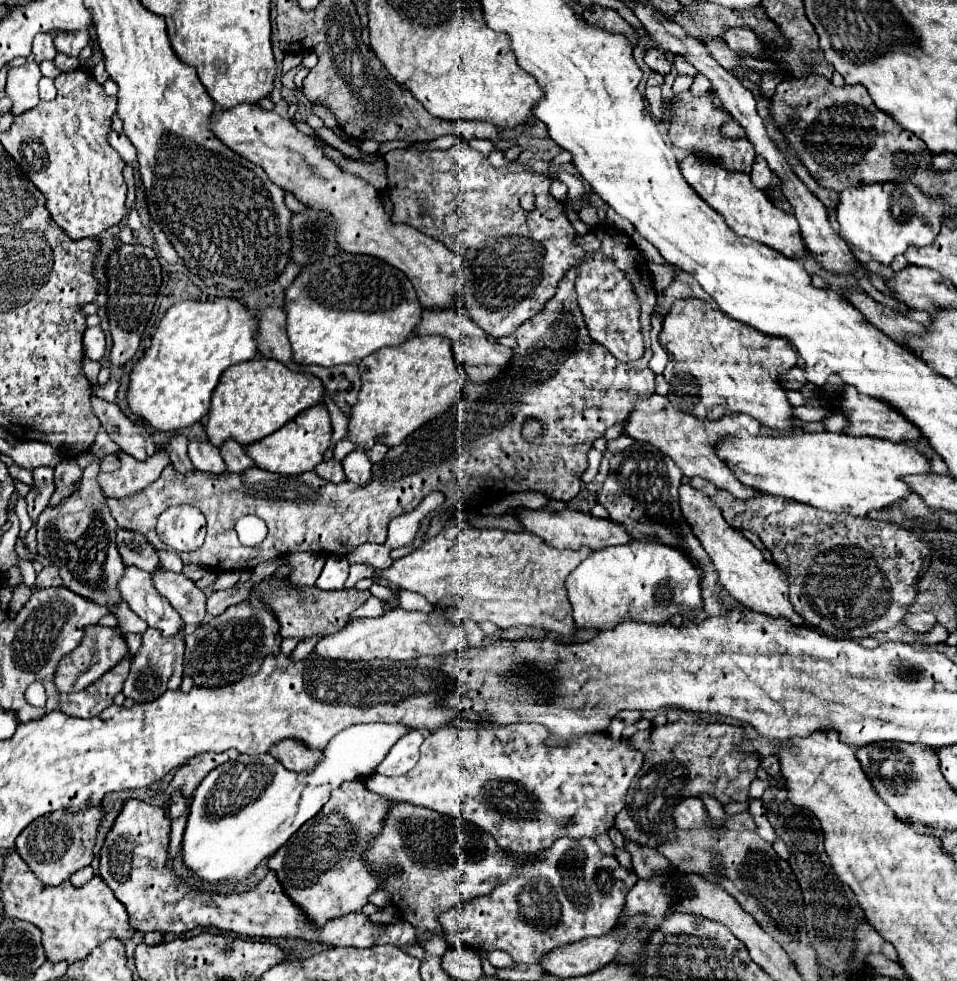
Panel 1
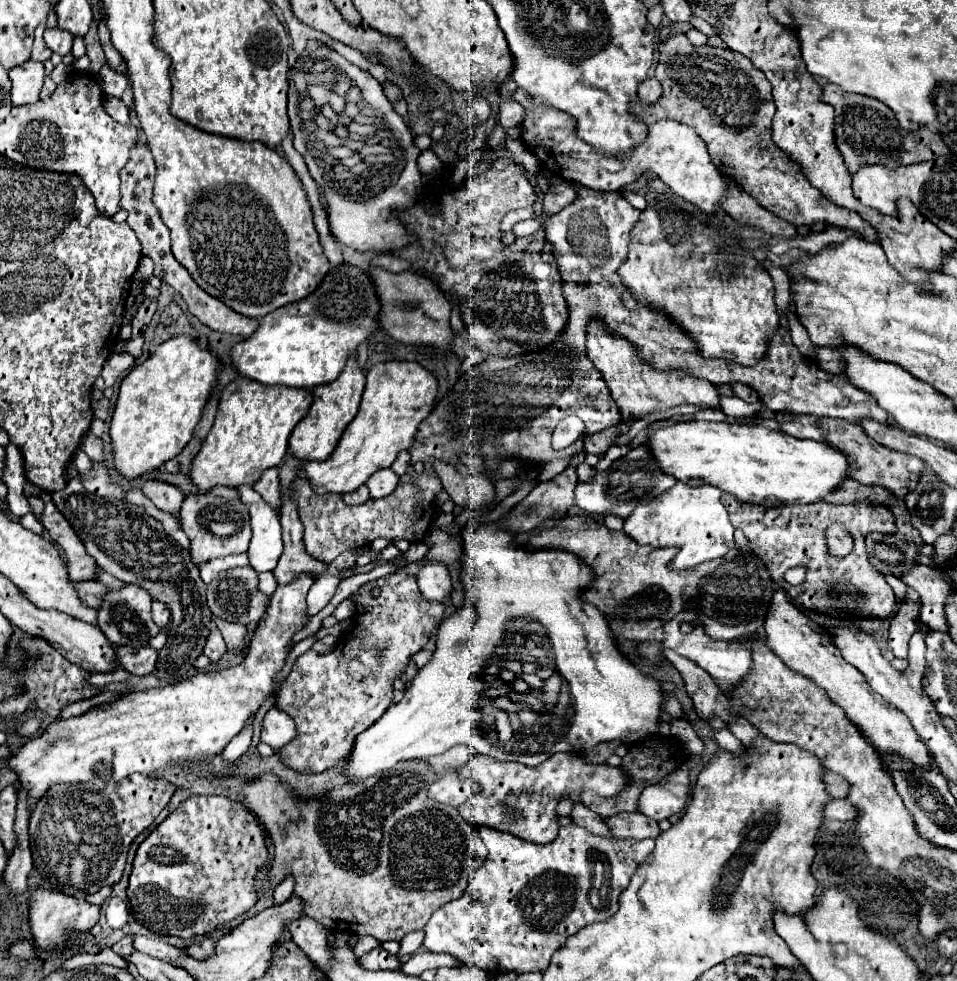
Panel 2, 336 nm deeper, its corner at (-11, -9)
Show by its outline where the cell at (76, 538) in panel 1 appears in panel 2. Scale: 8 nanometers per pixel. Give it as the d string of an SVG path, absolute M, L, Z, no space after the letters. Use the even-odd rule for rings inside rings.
M129 584L121 590L109 590L103 606L99 608L99 628L115 646L147 646L159 628L151 620L151 596L137 584Z

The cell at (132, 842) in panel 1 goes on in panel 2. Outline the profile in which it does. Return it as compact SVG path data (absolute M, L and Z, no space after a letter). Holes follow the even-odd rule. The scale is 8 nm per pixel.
M191 796L139 846L127 898L135 920L157 934L191 940L245 914L257 902L255 876L269 852L257 818L227 796Z

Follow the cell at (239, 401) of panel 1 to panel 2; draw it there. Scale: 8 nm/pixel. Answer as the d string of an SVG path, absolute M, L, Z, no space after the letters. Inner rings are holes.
M247 378L227 384L219 396L215 424L191 462L189 478L197 492L207 494L215 486L253 486L267 468L279 466L287 454L289 434L307 414L311 400L313 396L305 388L259 386Z

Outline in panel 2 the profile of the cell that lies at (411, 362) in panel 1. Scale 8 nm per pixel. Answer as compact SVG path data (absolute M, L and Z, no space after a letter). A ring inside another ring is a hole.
M381 362L367 372L365 392L357 416L349 422L339 438L333 454L325 462L311 460L305 464L307 480L315 494L355 492L367 478L397 458L401 450L411 446L419 424L427 418L437 396L437 380L431 372L415 362Z

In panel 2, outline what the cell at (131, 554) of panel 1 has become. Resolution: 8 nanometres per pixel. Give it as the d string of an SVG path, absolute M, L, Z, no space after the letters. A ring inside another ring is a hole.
M79 476L69 480L63 490L53 492L53 500L59 512L63 512L71 522L73 530L85 544L87 554L95 558L99 568L127 584L145 588L153 600L167 604L171 610L171 624L167 644L159 652L157 678L165 684L181 680L191 672L193 660L203 654L205 640L211 632L211 610L203 600L207 586L203 584L189 550L179 546L141 506L115 498L89 498L85 488L79 484Z

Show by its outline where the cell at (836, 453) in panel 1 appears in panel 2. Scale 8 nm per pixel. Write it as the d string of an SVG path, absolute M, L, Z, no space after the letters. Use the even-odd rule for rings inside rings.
M683 420L655 430L645 444L663 474L675 476L689 486L717 486L741 502L751 504L781 506L819 502L849 476L849 462L835 448L815 440L799 440L763 426Z

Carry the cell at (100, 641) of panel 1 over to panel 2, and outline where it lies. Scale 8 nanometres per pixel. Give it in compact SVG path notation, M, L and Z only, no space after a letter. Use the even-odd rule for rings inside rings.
M117 646L115 648L121 668L135 676L147 676L155 670L157 664L157 650L151 646L141 646L141 648L131 648L131 646Z

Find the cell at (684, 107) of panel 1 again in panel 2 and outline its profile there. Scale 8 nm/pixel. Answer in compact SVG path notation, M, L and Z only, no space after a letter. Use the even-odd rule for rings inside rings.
M675 34L659 44L659 62L655 66L655 76L663 86L663 96L649 108L645 108L639 102L639 98L635 98L629 104L629 112L637 120L645 122L647 126L655 124L657 120L675 120L675 122L691 126L699 134L699 138L705 140L707 152L713 158L713 162L719 168L723 166L721 170L725 172L727 178L739 182L743 186L743 190L747 194L751 194L755 200L759 200L759 204L763 208L767 208L769 212L777 214L779 218L791 222L793 226L801 226L801 224L809 226L809 224L823 220L825 224L835 224L835 226L849 228L853 232L861 232L865 236L865 240L869 240L869 242L877 240L877 232L857 212L841 208L841 206L833 204L831 200L827 200L817 188L813 188L809 184L809 180L803 176L799 164L795 164L791 158L785 156L785 152L779 152L779 148L775 148L775 144L771 140L771 120L775 114L771 84L763 72L753 68L749 58L743 58L741 54L735 54L733 50L725 48L725 44L719 38L711 38L703 46L693 46L685 34Z

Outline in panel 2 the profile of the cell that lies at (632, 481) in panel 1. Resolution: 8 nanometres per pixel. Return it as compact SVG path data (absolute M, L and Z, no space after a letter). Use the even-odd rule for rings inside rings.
M639 446L593 478L579 480L575 486L575 504L589 514L619 514L621 518L627 518L637 504L655 498L657 494L669 490L673 484L675 478L663 476L663 472L659 472L659 466L655 460L651 460L647 446Z

